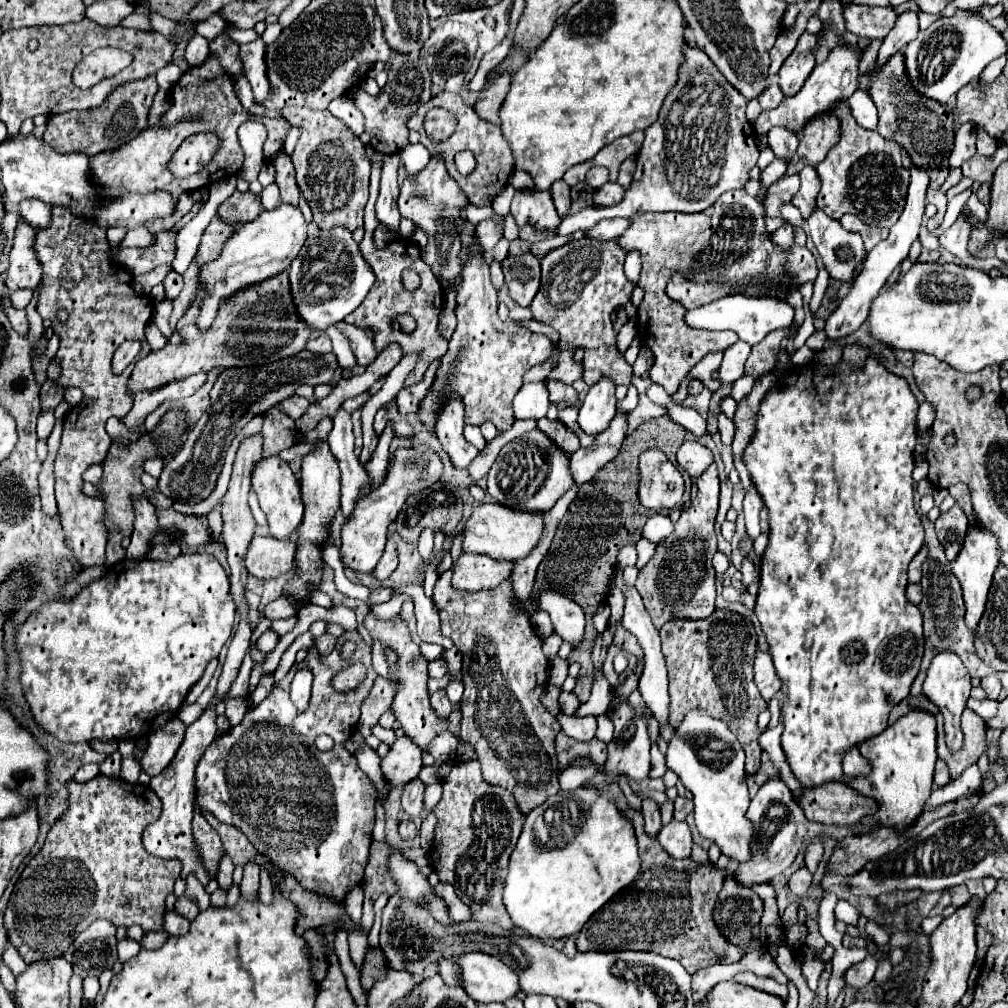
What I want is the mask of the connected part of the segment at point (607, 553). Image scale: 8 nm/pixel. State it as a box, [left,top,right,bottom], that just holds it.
[532,416,686,704]

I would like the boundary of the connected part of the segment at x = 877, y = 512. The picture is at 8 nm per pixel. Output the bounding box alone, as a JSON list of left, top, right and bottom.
[744,358,924,788]

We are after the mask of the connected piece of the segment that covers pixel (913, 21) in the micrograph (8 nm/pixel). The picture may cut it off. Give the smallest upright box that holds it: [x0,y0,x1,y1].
[876,12,918,68]

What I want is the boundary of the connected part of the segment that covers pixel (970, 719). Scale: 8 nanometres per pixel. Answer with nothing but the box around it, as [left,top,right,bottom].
[938,708,986,780]

